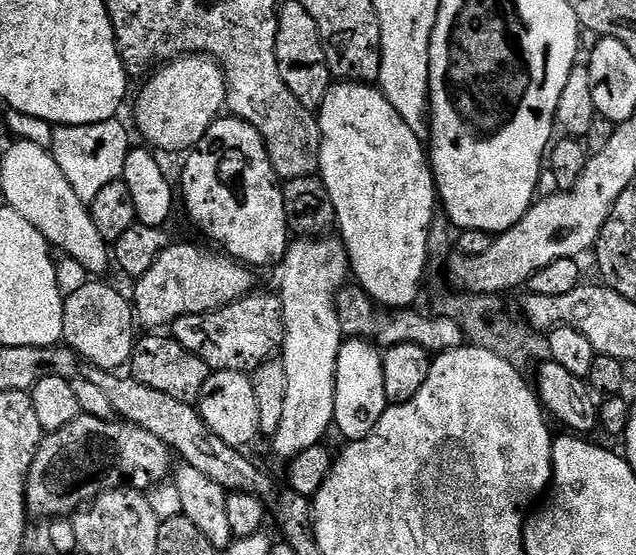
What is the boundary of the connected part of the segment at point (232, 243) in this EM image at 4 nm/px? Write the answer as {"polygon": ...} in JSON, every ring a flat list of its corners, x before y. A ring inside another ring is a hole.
{"polygon":[[233,115,219,116,214,121,204,135,204,139,200,139,200,143,196,143,193,149,185,154,186,166,182,169,182,189,180,185,180,201,186,204,186,213,190,216,190,221,207,237,210,241,215,241,219,245,217,248,223,254,229,255,233,260,247,266,254,265,274,265,277,266,281,262,282,257,286,254,288,244,288,230,286,227,286,212,284,211,284,195,282,194,282,185,280,179,276,175,276,171,270,162,270,156,266,150,266,141,258,134,256,127,252,127,248,123,244,123,239,117]]}

